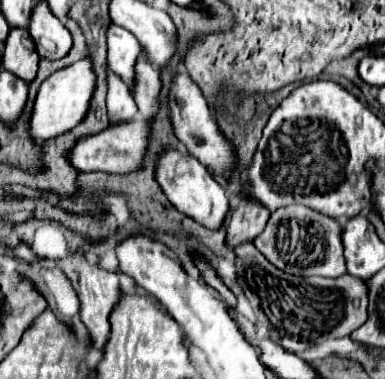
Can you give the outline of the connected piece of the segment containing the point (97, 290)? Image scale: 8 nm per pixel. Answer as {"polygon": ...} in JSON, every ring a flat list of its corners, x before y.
{"polygon":[[70,257,70,259,62,259,56,263,58,269,62,271,72,271,72,265,76,267,76,279,74,279,74,289,78,293,80,299,80,321,86,325,92,347,102,351,102,347,106,347,108,343,108,335,110,335,110,313,116,307,116,303,120,301,120,283,118,283,118,275,114,271,106,271,98,265,90,265,86,263,86,259,78,259,78,257]]}

